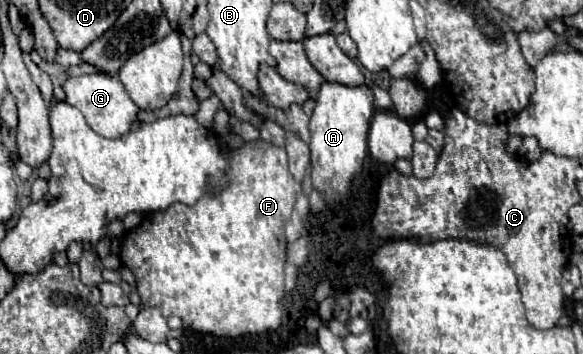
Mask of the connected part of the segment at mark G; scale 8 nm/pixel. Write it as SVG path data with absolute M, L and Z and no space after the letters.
M101 73L69 77L63 89L65 89L65 103L77 107L85 115L89 127L107 139L117 139L129 133L129 129L133 129L133 125L139 121L141 109L131 101L127 89L117 77L105 77Z

